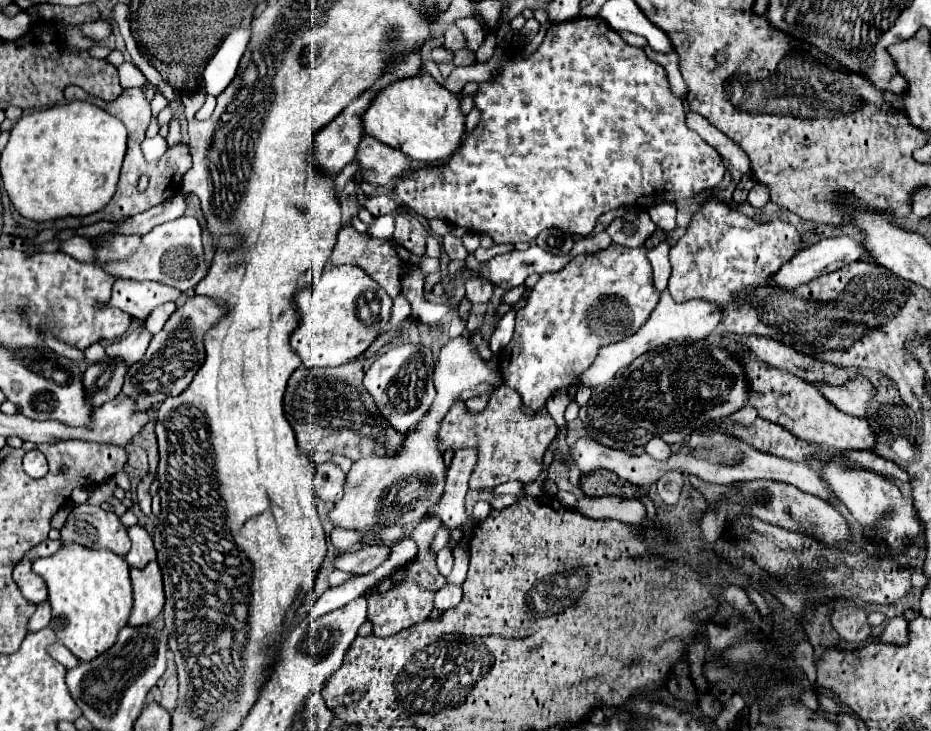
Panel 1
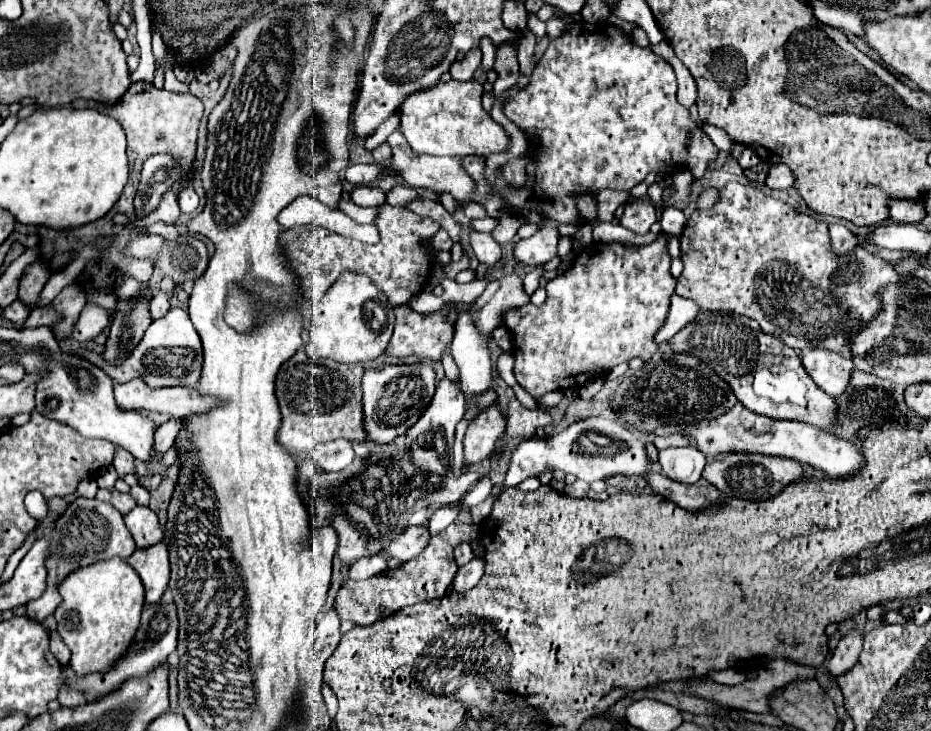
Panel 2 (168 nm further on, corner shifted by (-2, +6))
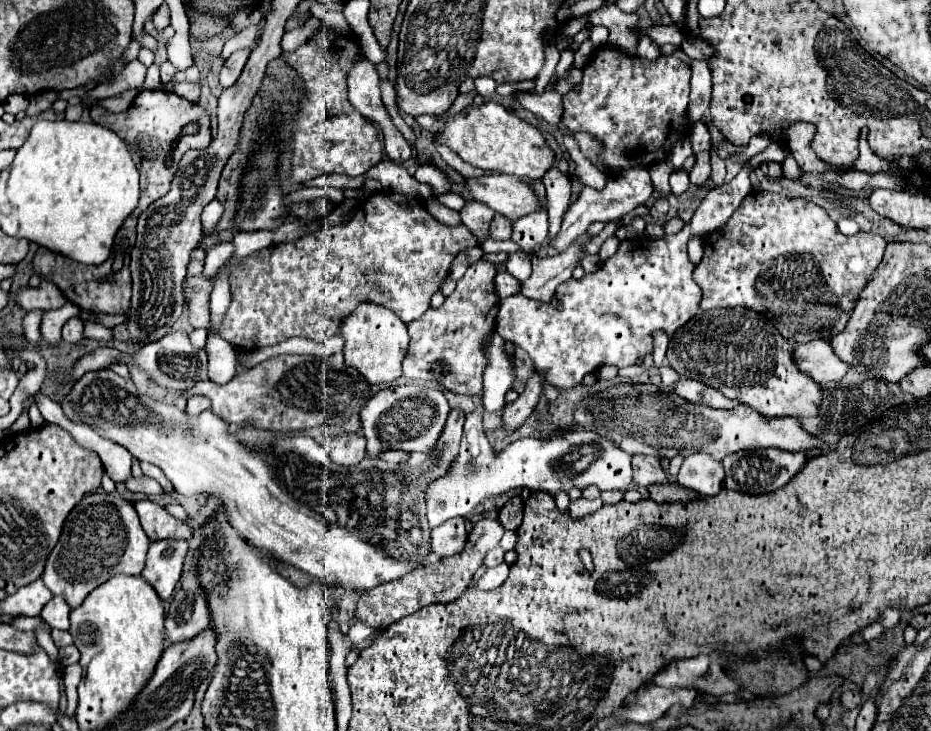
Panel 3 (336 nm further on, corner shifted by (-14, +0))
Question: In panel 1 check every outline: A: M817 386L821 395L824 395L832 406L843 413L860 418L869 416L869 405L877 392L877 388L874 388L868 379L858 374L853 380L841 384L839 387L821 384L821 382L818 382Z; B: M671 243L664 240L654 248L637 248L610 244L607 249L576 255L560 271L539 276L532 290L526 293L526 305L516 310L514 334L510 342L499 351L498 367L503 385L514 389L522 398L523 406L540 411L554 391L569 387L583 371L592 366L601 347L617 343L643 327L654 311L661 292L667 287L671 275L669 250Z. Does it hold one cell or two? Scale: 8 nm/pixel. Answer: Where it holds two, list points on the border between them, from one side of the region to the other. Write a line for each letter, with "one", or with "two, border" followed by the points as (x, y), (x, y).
A: one
B: two, border (648, 249), (646, 255), (651, 266), (653, 286), (660, 292)

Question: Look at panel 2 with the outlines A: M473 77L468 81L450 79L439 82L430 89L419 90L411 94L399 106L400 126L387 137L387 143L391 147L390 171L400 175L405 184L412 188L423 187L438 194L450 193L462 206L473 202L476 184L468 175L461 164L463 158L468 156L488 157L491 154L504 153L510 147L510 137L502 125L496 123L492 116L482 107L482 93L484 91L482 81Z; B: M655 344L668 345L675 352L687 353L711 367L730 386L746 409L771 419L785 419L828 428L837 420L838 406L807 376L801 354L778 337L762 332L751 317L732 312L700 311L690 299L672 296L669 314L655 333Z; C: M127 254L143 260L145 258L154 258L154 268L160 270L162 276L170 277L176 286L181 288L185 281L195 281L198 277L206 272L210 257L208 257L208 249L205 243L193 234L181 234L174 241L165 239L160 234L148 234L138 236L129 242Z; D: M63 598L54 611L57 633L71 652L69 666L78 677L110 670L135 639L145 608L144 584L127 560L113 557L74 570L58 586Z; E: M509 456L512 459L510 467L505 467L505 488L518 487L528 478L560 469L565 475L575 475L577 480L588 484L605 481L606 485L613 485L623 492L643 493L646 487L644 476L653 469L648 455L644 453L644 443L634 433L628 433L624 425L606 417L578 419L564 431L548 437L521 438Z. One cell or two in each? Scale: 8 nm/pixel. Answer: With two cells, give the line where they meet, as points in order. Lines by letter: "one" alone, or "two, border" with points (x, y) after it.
A: two, border (398, 131), (402, 133), (406, 142), (417, 153), (453, 156), (460, 161)
B: two, border (700, 311), (695, 319), (687, 323), (668, 344)
C: one
D: one
E: two, border (643, 477), (638, 475), (612, 475), (604, 480)

